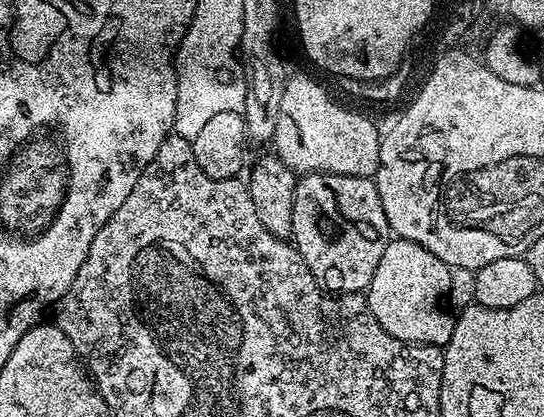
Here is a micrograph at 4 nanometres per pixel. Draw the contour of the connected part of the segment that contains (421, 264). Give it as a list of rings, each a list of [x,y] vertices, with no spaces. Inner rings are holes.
[[[392,238],[381,261],[377,261],[377,273],[373,273],[373,281],[365,292],[377,325],[397,337],[397,341],[446,347],[455,328],[452,312],[443,304],[450,272],[451,268],[433,257],[429,249],[408,239]]]

